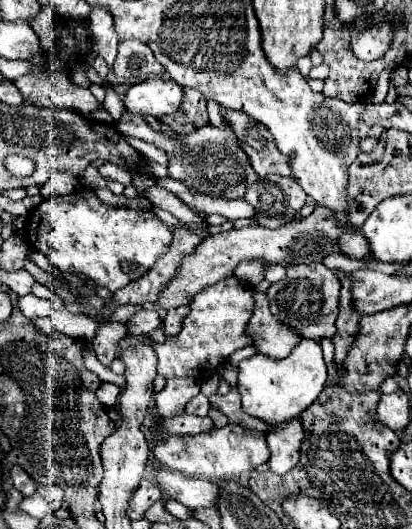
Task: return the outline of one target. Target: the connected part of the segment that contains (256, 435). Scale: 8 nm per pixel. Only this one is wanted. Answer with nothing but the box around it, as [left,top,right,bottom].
[152,423,270,483]

